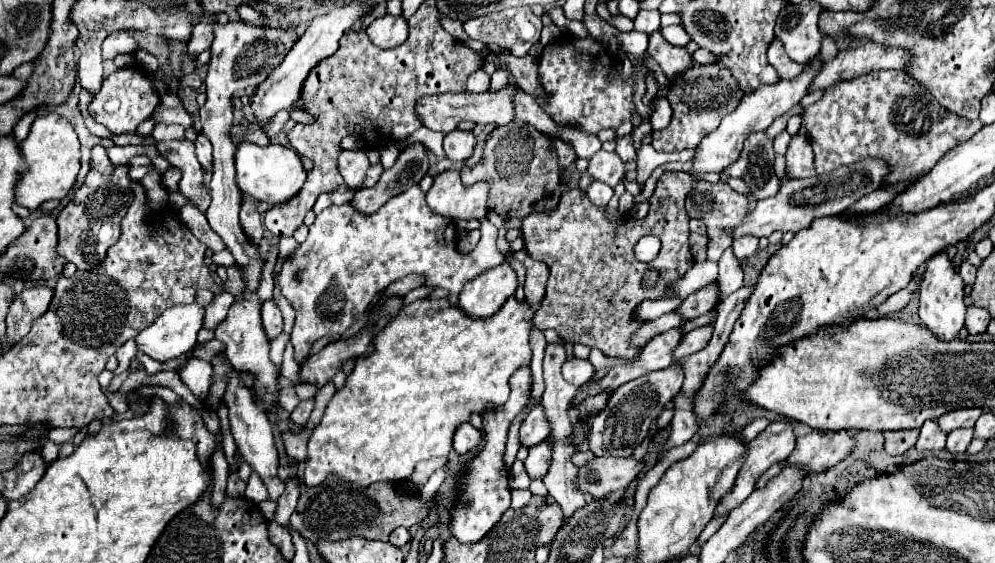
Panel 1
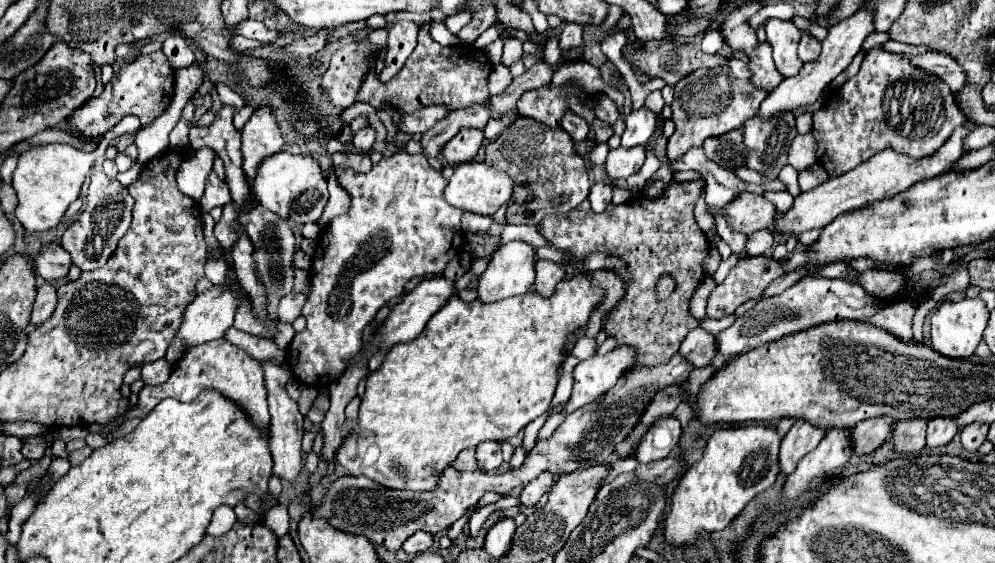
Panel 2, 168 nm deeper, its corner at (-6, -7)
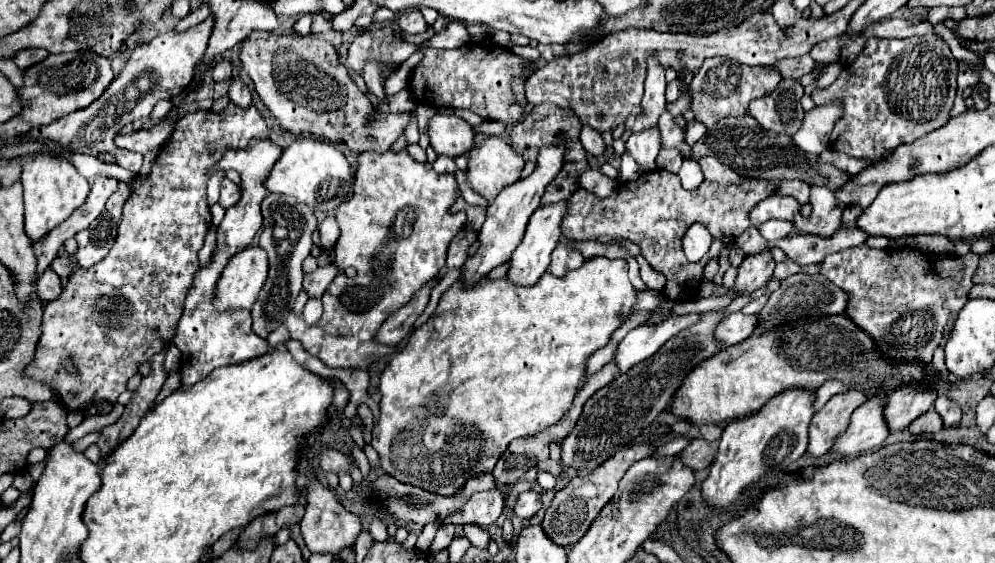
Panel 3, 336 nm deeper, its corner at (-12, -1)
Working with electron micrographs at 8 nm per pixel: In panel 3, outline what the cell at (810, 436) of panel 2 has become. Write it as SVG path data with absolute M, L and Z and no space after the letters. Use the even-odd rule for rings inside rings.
M847 390L841 394L835 394L819 412L813 414L813 420L809 424L809 456L823 456L837 434L841 434L847 428L851 412L861 406L867 400L867 396L861 390Z

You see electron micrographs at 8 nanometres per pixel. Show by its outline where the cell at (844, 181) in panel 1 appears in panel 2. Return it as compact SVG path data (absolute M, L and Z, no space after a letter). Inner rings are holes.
M967 120L965 128L957 128L957 132L953 132L953 136L949 136L949 140L933 156L925 156L925 160L913 160L911 156L901 156L893 150L885 150L885 152L879 152L877 156L873 156L869 162L857 166L855 170L823 182L815 190L799 194L795 198L793 208L787 214L779 214L777 234L785 236L785 234L801 234L801 232L815 230L815 228L825 228L825 224L831 224L837 216L841 216L845 212L863 208L865 204L871 204L875 200L883 200L883 198L901 194L917 182L923 182L923 180L929 180L929 178L935 178L935 176L947 172L963 154L967 154L965 152L965 136L969 134L969 128L975 128L975 122Z

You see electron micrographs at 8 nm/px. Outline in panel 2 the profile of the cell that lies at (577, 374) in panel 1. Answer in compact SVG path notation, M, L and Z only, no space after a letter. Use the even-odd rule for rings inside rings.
M617 346L617 348L613 348L611 352L607 352L607 354L603 354L603 356L595 354L595 356L591 356L589 360L579 362L577 368L575 368L575 372L573 372L573 376L575 376L575 386L573 386L572 394L566 403L565 410L548 417L538 433L537 440L548 439L563 420L565 420L567 415L577 410L577 408L581 408L581 406L587 404L587 402L597 400L597 398L599 398L601 394L605 394L607 390L611 390L611 388L617 384L617 380L619 380L629 368L633 368L633 366L635 366L635 348L633 348L633 346Z

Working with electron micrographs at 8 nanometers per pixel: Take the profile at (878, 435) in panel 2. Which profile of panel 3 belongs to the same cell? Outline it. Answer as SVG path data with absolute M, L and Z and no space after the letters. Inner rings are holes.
M895 390L895 394L889 394L883 404L889 432L905 430L917 416L933 406L935 398L937 394L931 394L931 390Z

